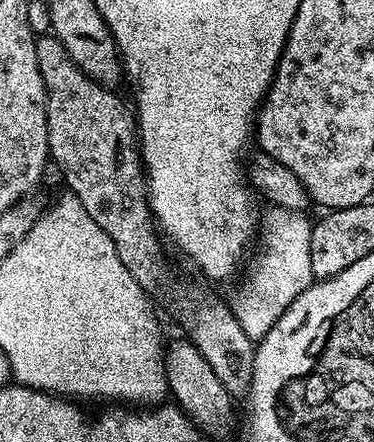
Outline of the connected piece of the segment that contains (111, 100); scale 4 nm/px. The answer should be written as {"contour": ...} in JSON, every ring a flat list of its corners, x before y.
{"contour":[[54,34,40,35,36,39,37,66,41,70,41,78,45,82,47,91,47,125,49,126,49,156,59,167,63,175,66,191,72,192,77,198,81,198,81,206,89,213,89,218,109,234,113,246,117,246,117,258,125,265,125,270,137,278,137,282,143,287,143,291,152,298,164,300,173,311,179,315,183,323,186,339,201,350,205,362,213,366,213,374,221,378,221,386,232,398,246,397,251,389,253,378,253,362,255,361,256,341,241,330,241,322,237,322,235,315,231,313,230,303,225,300,214,300,207,292,178,280,171,273,167,265,167,256,163,253,164,241,155,223,155,217,151,214,151,201,147,194,147,181,143,170,143,161,139,154,139,134,135,123,134,111,115,93,108,85,99,84,89,74,85,74,69,58,65,46,61,46,59,39]]}

